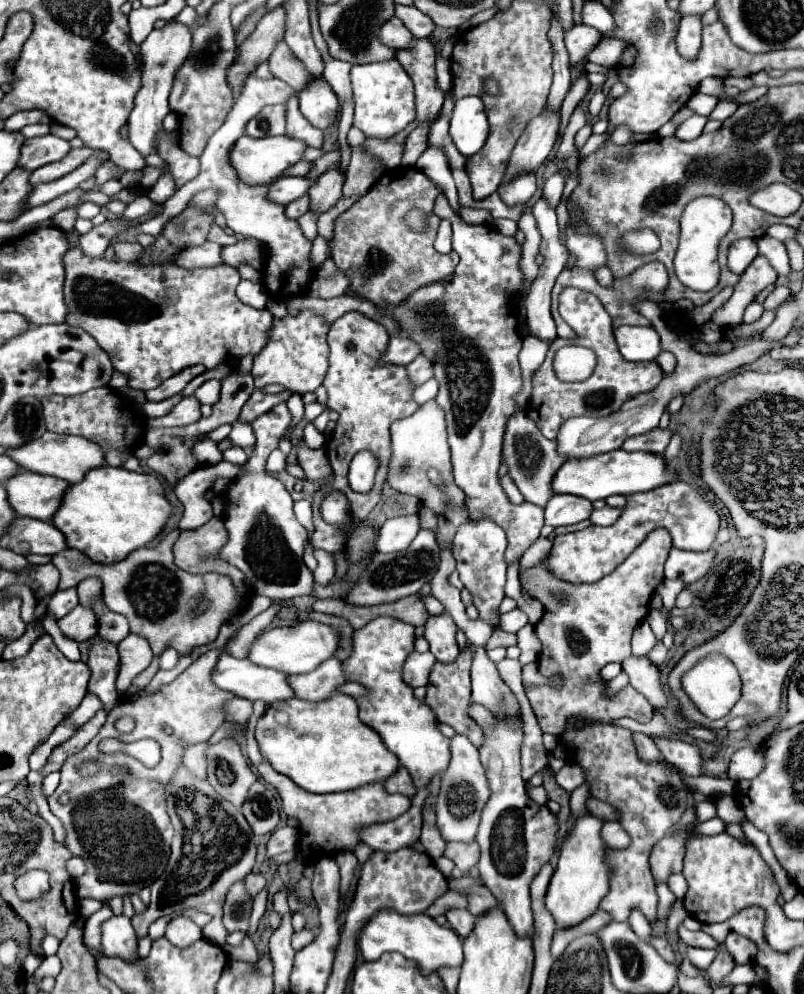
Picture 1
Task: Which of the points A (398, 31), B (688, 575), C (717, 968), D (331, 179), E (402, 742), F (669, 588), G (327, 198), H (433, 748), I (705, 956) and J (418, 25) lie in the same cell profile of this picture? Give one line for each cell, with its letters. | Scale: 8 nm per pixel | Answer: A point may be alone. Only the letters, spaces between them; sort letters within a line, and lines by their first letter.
A
B
C
D G
E H
F
I
J

